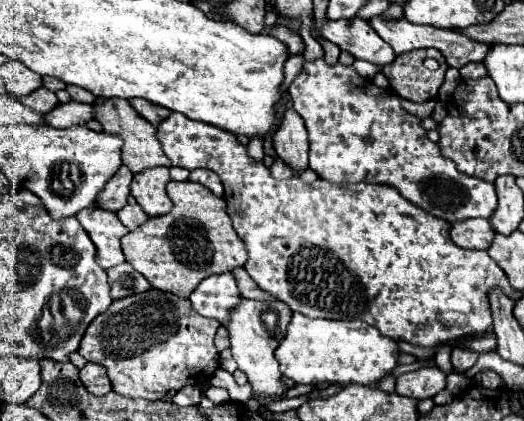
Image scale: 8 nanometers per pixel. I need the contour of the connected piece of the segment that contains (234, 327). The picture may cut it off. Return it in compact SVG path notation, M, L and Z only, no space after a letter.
M241 299L239 307L233 309L231 321L227 325L231 337L231 353L253 387L253 397L257 399L283 399L287 393L287 385L283 383L283 375L275 361L275 349L285 337L285 329L289 325L289 317L293 311L283 301L251 301Z

